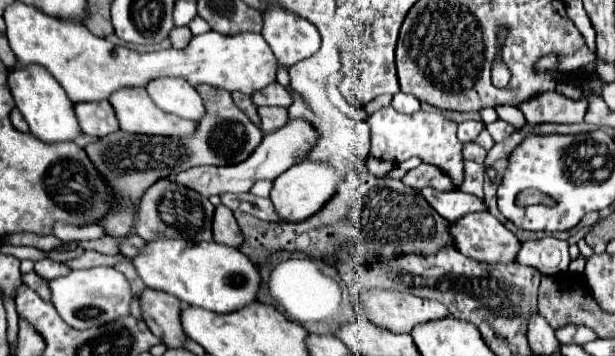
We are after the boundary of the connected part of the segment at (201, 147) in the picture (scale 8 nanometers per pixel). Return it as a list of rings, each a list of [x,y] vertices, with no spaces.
[[[198,85],[196,89],[206,105],[206,117],[196,123],[198,129],[194,137],[148,137],[116,131],[84,147],[94,167],[102,173],[102,179],[110,185],[112,197],[122,197],[126,201],[126,209],[120,205],[106,221],[96,221],[109,236],[124,237],[132,231],[138,201],[158,179],[198,165],[238,165],[260,145],[260,129],[234,105],[230,93],[210,85]]]

